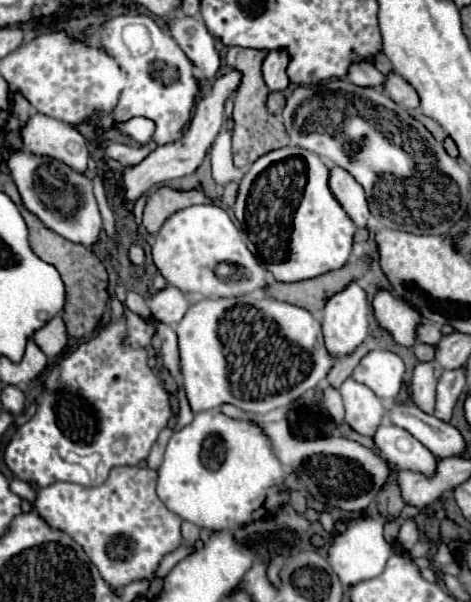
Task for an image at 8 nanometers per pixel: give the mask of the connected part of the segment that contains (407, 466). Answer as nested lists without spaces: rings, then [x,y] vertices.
[[[379,425],[373,441],[379,447],[381,455],[393,461],[399,469],[419,471],[425,475],[435,473],[435,455],[405,429],[395,425]]]

